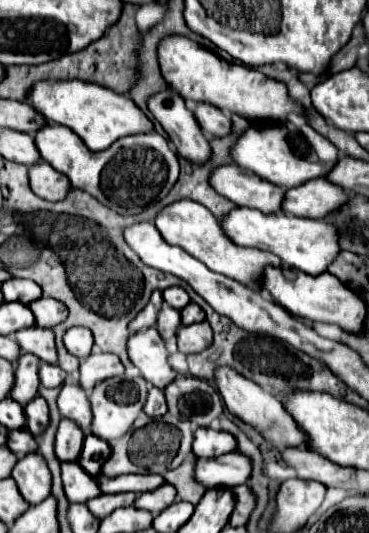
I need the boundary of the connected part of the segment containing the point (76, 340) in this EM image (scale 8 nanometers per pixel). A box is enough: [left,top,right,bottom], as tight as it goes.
[63,328,93,358]

